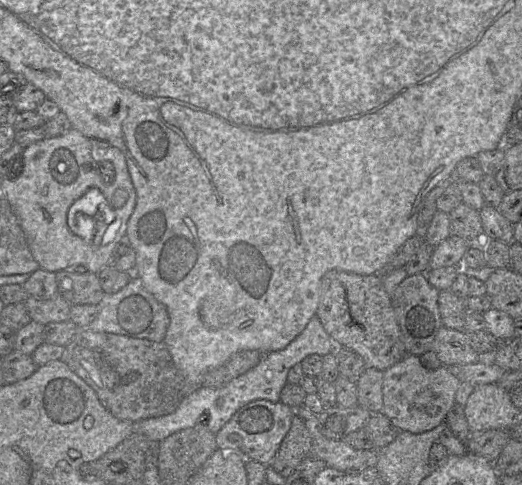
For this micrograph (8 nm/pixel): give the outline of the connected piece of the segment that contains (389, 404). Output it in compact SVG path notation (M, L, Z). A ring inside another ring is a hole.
M405 355L384 372L381 413L398 431L412 434L430 431L445 424L447 413L456 404L456 392L460 382L452 369L445 365L428 369L420 362L419 356Z

